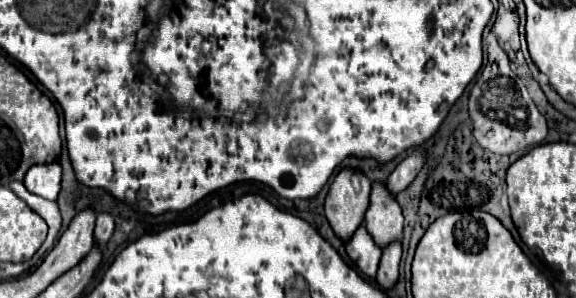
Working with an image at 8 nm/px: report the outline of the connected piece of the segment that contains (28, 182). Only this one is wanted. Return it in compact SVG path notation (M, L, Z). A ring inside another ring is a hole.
M47 163L47 165L33 165L25 175L25 187L49 201L55 201L61 189L61 165Z

